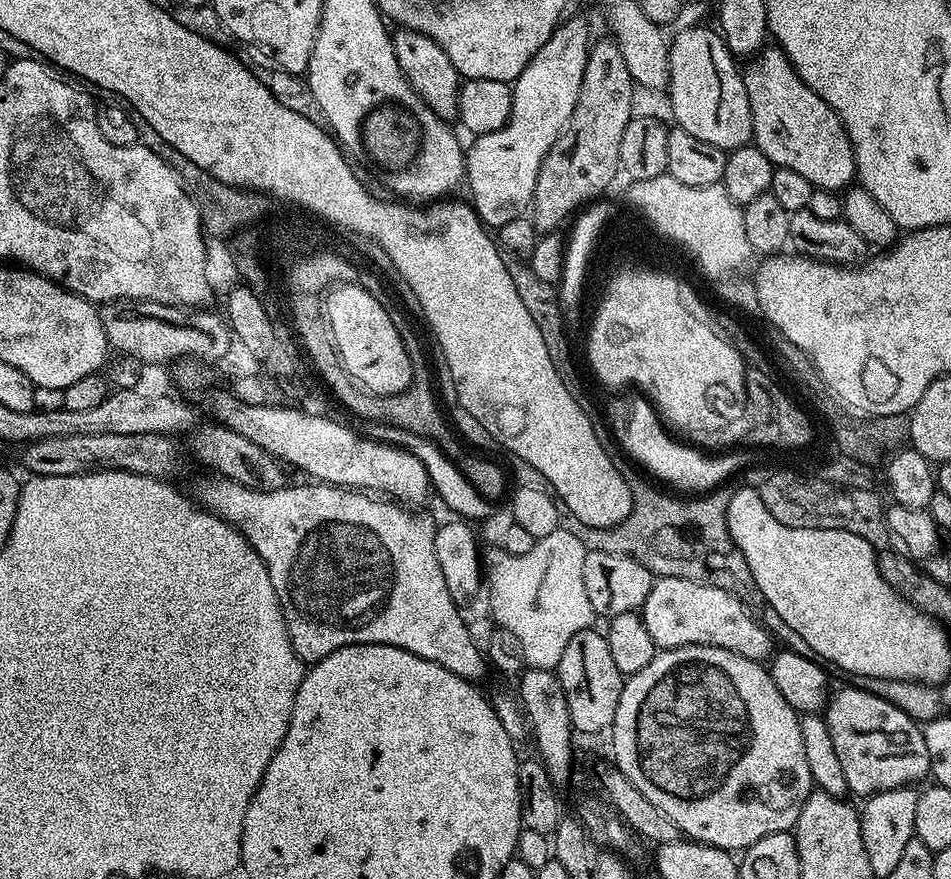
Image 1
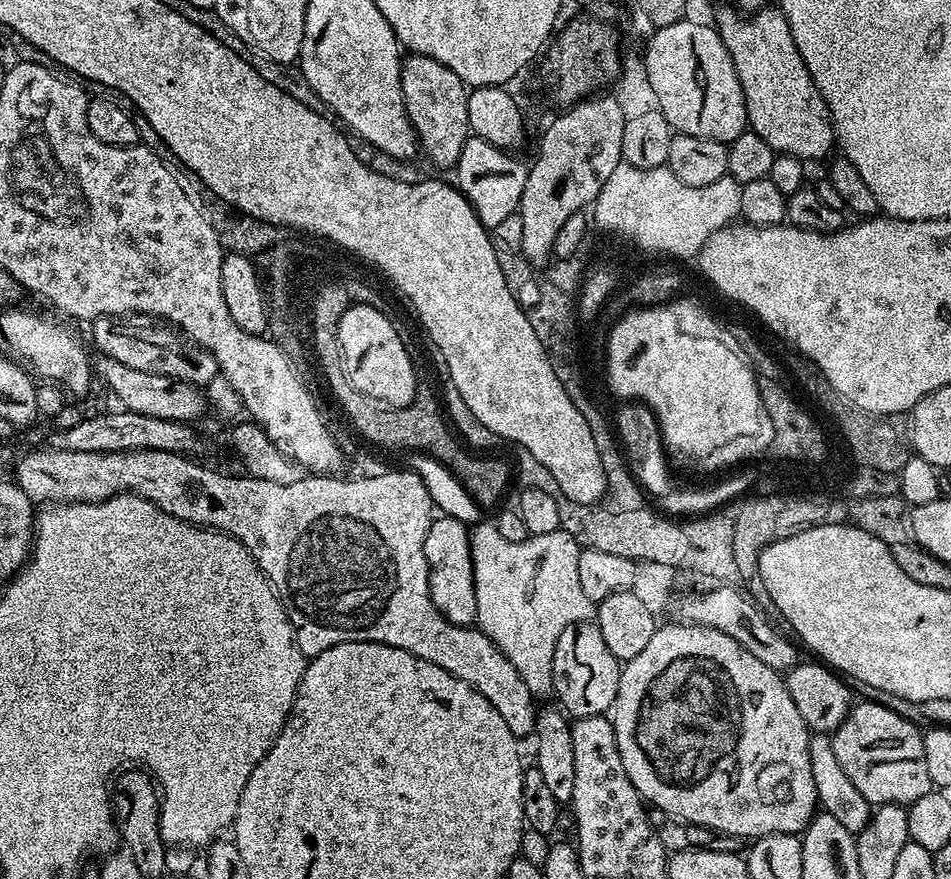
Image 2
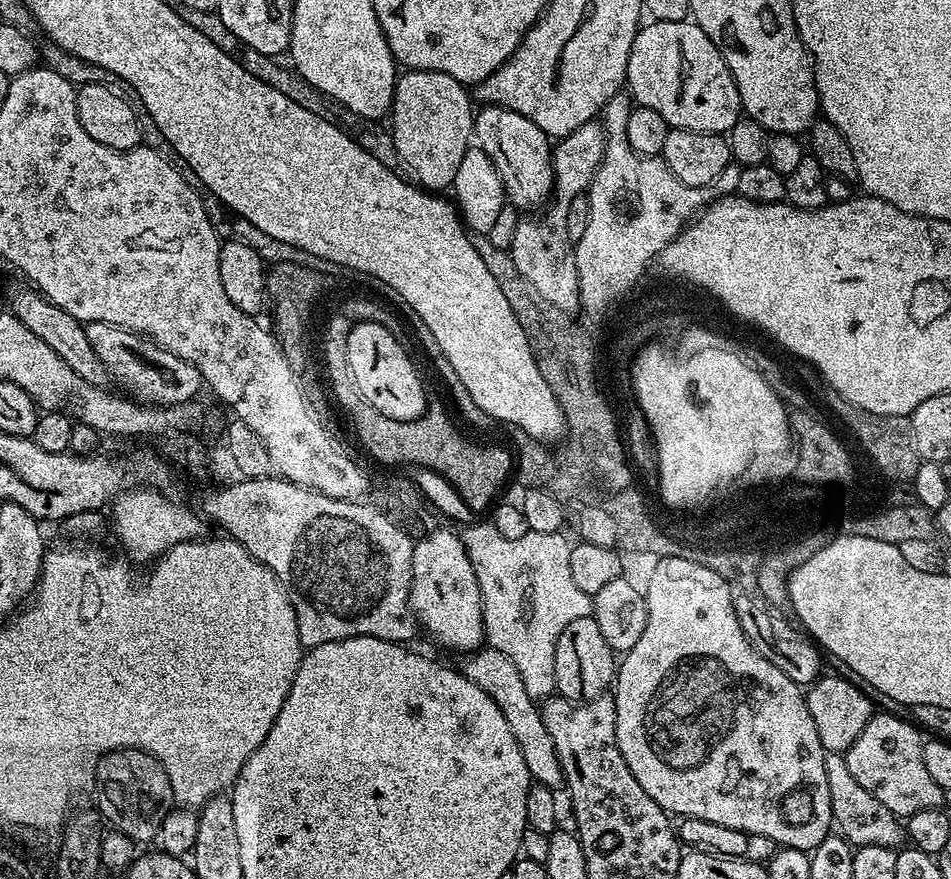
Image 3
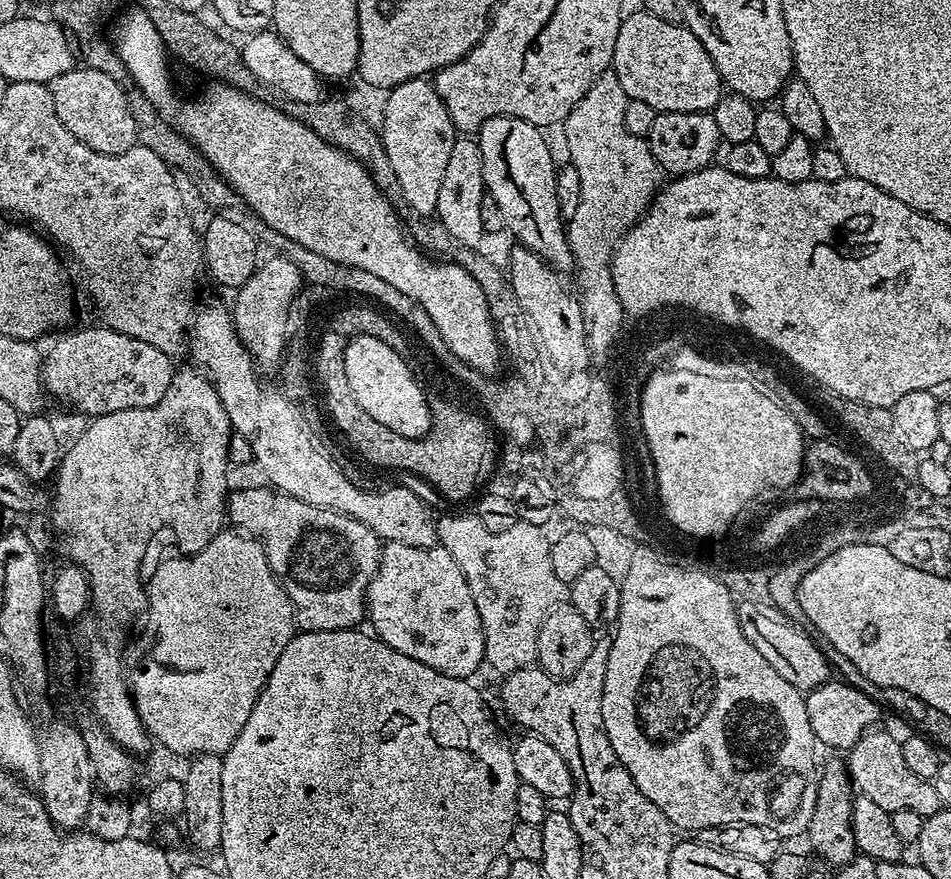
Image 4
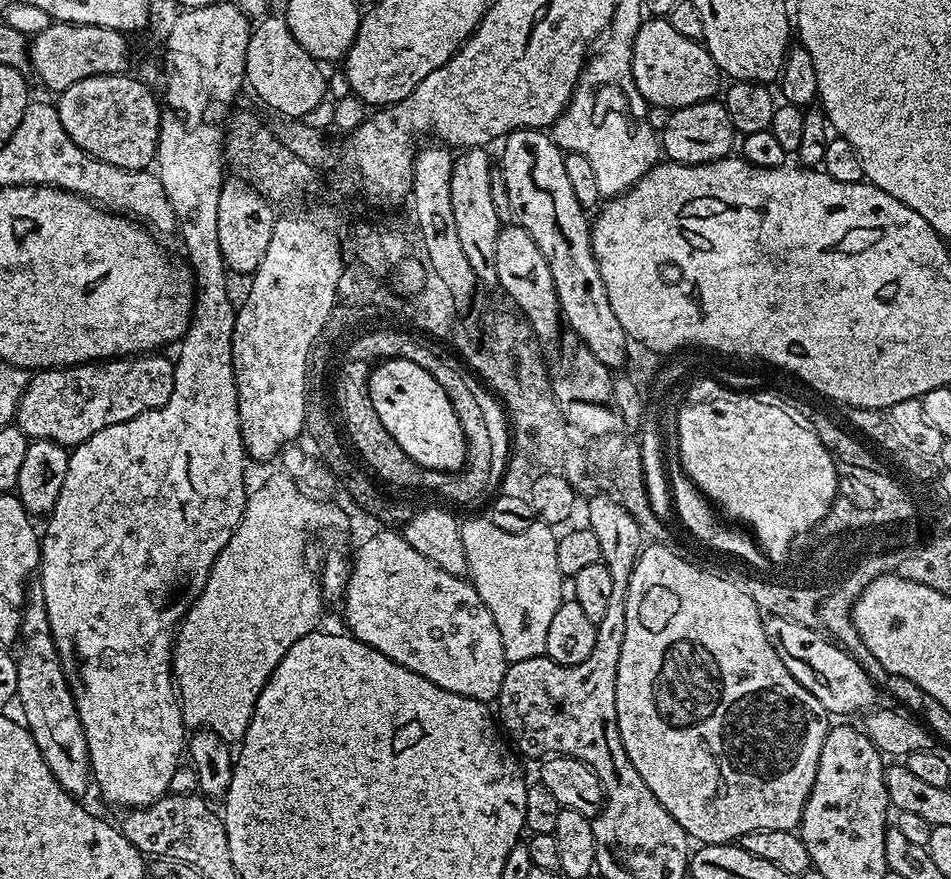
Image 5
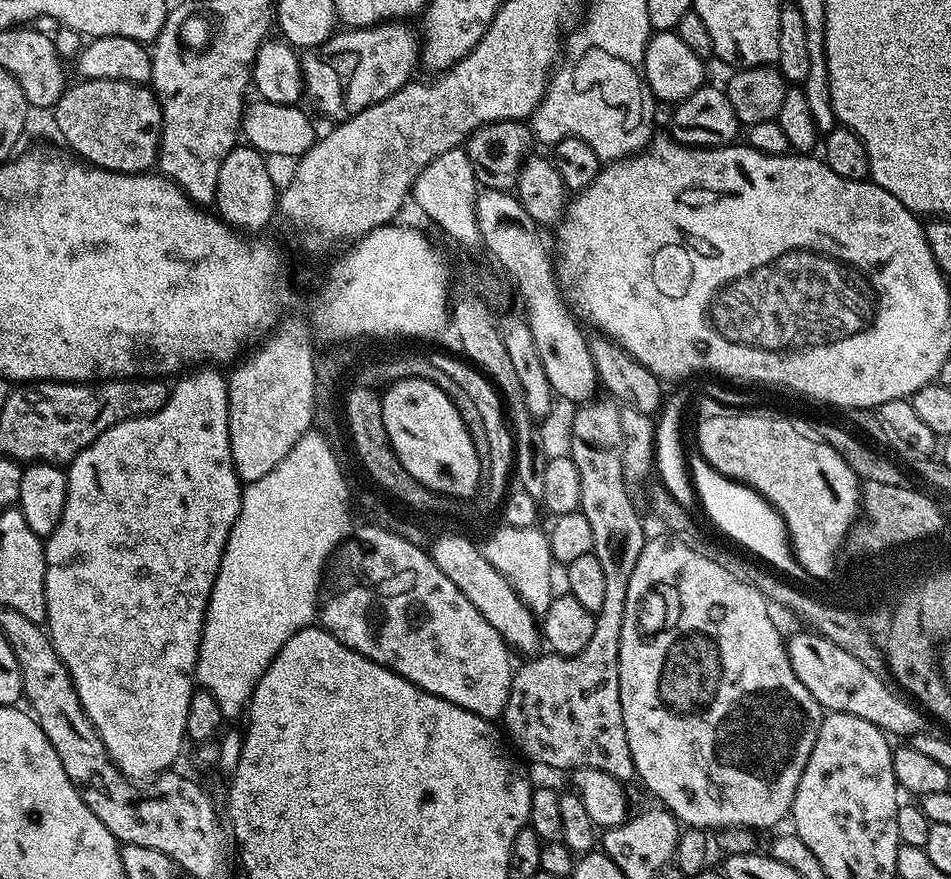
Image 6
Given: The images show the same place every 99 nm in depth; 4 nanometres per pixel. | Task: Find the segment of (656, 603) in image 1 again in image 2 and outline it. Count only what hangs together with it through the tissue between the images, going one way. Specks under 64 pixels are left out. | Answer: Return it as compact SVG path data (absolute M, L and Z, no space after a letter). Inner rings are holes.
M712 586L709 592L696 592L689 600L682 601L676 608L677 614L680 615L677 617L688 622L699 622L708 625L709 628L722 630L722 634L734 638L734 642L746 646L746 650L750 650L750 654L754 654L754 658L766 662L766 666L770 666L776 672L787 674L798 663L797 645L791 639L788 641L763 616L759 606L748 596L751 595L745 594L736 586Z

